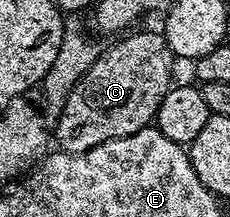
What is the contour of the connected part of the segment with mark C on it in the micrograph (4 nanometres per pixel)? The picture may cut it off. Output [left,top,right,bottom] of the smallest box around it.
[54,30,174,154]

